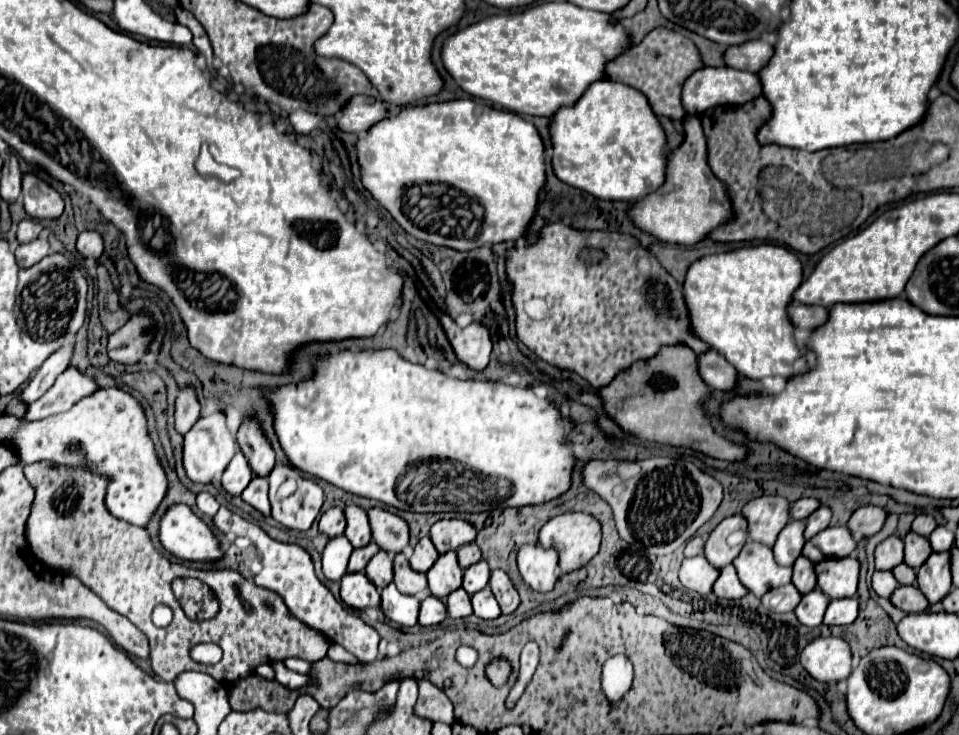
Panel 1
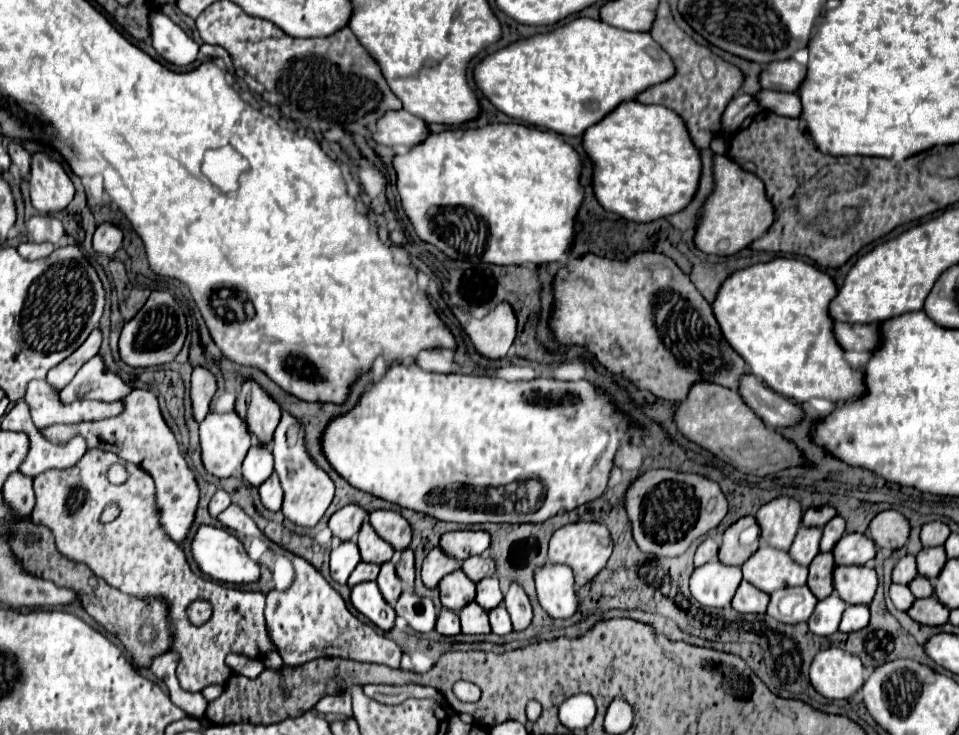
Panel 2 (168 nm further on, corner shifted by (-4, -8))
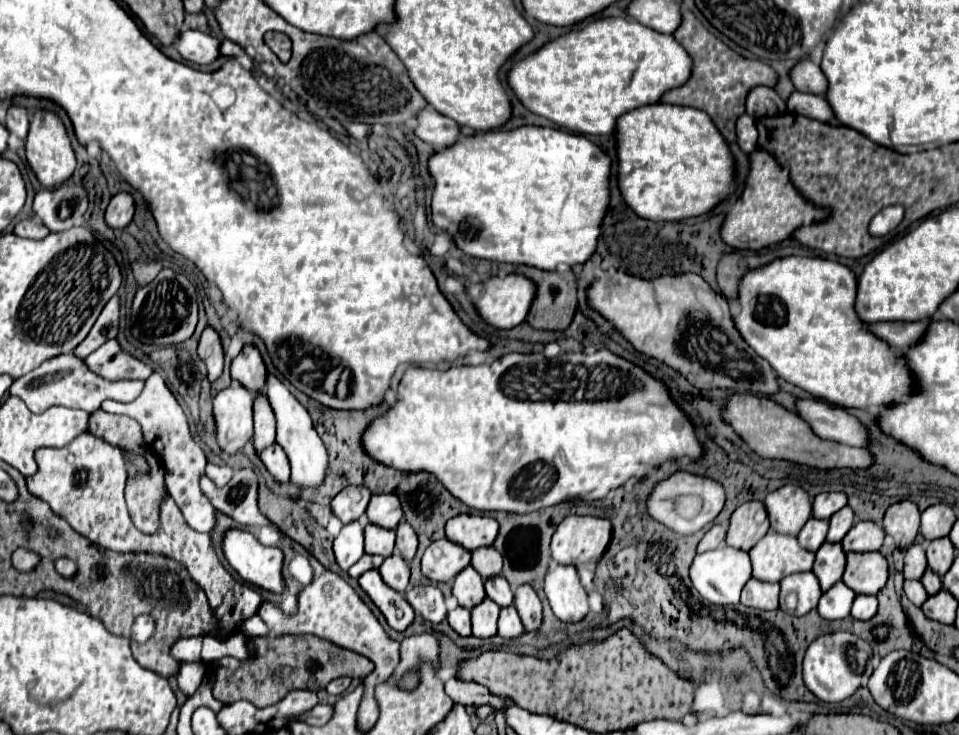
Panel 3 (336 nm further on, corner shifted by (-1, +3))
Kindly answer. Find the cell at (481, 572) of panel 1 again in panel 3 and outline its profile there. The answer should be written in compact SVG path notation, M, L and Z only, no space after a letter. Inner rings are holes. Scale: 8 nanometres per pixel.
M491 577L485 581L485 591L487 597L493 599L499 607L509 607L513 605L513 589L503 577Z

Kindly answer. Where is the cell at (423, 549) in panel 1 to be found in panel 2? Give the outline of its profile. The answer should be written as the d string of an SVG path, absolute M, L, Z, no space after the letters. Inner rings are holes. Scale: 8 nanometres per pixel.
M432 548L430 552L428 552L428 556L424 558L424 562L422 562L422 582L428 586L428 588L436 588L438 586L438 582L446 576L446 574L450 574L450 572L454 572L458 568L458 564L456 564L456 560L452 560L450 556L446 556L440 548Z

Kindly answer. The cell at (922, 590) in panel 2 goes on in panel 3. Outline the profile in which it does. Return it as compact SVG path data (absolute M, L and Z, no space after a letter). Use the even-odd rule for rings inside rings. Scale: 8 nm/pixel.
M927 569L927 571L925 571L925 577L921 579L921 583L925 585L925 589L927 589L927 593L929 593L929 595L935 595L935 593L939 593L939 591L943 589L941 577L939 577L939 575L935 575L931 569Z

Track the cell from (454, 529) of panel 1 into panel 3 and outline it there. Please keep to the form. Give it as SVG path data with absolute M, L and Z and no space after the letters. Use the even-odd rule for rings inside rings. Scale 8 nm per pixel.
M457 515L447 521L447 539L475 551L479 547L491 547L497 539L499 525L487 515Z

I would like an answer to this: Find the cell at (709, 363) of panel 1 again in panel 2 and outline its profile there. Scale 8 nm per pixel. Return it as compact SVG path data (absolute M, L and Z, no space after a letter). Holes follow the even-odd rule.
M752 374L740 376L738 394L744 404L766 424L766 426L790 426L802 418L802 410L788 398L766 388Z

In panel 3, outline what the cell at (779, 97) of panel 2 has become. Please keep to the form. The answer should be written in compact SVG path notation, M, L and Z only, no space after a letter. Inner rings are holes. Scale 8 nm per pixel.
M797 91L789 97L787 107L791 113L805 115L805 117L811 117L815 121L823 121L823 123L835 121L835 113L823 95L811 95L811 93Z

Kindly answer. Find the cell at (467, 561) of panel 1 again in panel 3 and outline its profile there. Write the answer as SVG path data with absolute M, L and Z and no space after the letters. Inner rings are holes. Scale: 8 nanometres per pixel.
M479 547L473 551L471 565L485 579L497 577L497 575L501 575L501 569L503 569L503 557L495 547Z

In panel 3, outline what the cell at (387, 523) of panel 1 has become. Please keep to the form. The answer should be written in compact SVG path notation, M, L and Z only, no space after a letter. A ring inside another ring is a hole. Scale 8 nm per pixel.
M373 495L367 505L365 517L373 525L395 529L395 525L399 525L399 521L403 519L401 503L393 495Z

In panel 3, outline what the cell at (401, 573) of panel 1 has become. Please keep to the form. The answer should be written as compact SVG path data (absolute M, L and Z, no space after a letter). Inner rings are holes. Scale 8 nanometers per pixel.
M401 521L395 531L397 531L397 549L401 551L401 555L405 555L405 561L411 561L417 551L417 535L413 527L407 521Z

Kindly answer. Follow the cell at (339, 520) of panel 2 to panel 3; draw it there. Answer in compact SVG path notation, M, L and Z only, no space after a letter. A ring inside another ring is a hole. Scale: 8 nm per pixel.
M349 485L337 493L337 497L331 501L331 509L343 523L351 523L363 517L369 497L371 493L365 489L365 485Z

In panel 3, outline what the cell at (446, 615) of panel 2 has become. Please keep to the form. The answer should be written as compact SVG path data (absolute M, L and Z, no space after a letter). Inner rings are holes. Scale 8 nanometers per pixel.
M457 607L455 611L449 611L447 621L449 621L449 625L451 625L461 637L471 635L471 611L469 611L469 609Z

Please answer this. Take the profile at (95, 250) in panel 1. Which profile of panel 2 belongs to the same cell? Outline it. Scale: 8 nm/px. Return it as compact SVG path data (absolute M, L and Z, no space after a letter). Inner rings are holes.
M100 224L94 232L94 238L92 238L92 248L96 254L102 254L102 256L112 256L122 244L122 230L116 228L114 224Z

